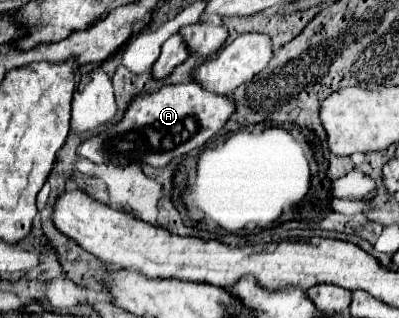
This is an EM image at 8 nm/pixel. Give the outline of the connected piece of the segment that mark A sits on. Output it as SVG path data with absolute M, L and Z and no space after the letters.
M198 81L166 85L154 93L138 95L124 115L124 119L110 129L90 137L78 147L80 157L92 163L128 165L134 161L148 163L152 167L164 167L174 157L182 157L196 147L206 145L236 111L236 101L226 95L216 95L204 89Z

